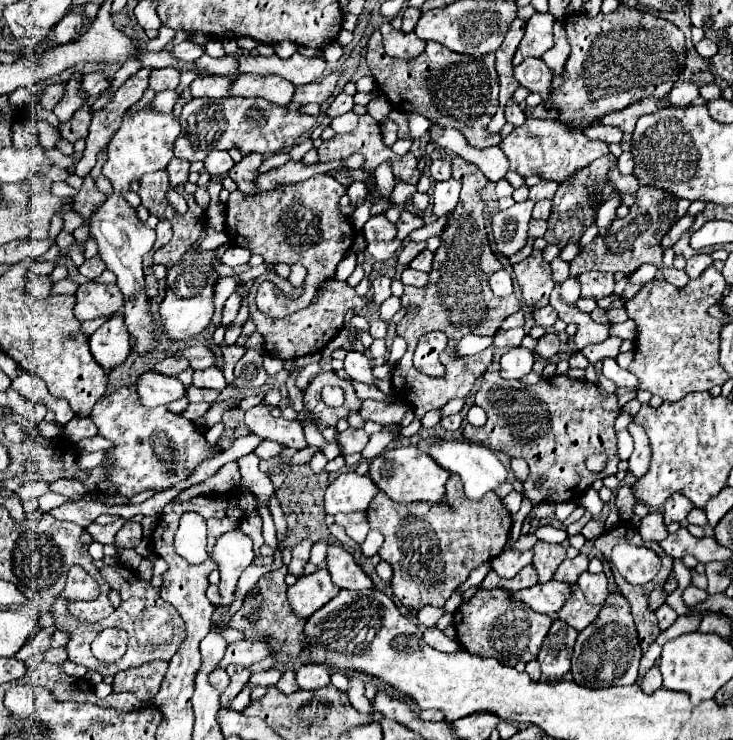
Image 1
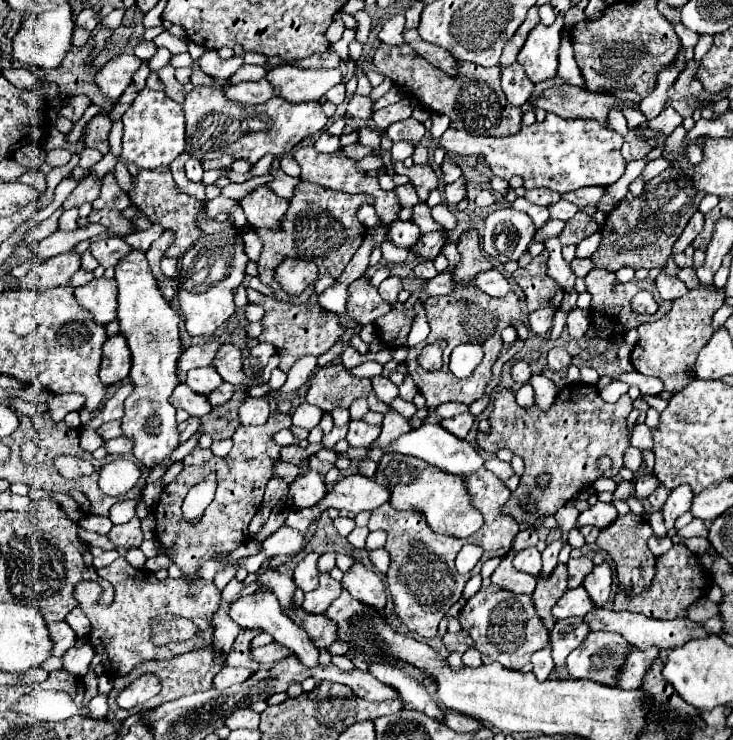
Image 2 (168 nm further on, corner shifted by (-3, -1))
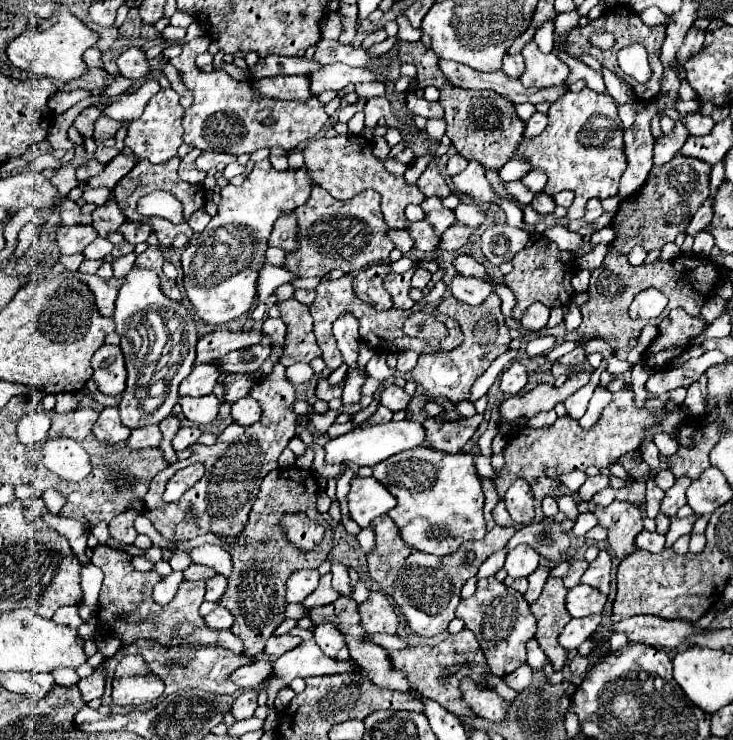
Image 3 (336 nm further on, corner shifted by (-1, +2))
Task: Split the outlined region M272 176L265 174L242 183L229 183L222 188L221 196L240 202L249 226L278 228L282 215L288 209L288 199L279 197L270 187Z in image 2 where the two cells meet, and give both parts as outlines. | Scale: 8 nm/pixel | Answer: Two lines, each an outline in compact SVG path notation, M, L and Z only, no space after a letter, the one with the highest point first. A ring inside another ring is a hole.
M265 174L262 176L254 176L254 178L242 183L229 183L229 185L222 188L220 195L240 202L252 189L259 187L259 185L268 185L272 180L270 174Z
M268 185L252 189L240 201L249 226L259 228L278 228L282 215L288 209L288 199L279 197Z

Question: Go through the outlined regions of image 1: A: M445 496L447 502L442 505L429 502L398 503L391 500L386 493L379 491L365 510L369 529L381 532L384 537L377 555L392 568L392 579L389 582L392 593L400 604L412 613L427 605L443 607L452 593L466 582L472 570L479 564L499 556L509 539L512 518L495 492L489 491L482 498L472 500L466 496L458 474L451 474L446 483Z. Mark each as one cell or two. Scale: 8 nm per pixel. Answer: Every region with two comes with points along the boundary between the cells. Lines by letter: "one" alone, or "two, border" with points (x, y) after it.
A: one

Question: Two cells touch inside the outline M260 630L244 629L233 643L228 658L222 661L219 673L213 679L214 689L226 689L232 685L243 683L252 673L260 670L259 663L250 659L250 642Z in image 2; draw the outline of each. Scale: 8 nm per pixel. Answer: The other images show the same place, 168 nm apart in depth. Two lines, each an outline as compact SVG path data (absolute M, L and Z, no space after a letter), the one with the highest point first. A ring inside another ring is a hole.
M244 629L233 643L232 651L229 652L228 658L222 661L222 665L234 668L246 668L250 671L257 672L260 670L259 663L250 659L250 642L260 630Z
M221 665L219 673L217 673L213 679L213 688L222 690L226 689L226 687L243 683L252 673L254 672L250 671L250 669Z

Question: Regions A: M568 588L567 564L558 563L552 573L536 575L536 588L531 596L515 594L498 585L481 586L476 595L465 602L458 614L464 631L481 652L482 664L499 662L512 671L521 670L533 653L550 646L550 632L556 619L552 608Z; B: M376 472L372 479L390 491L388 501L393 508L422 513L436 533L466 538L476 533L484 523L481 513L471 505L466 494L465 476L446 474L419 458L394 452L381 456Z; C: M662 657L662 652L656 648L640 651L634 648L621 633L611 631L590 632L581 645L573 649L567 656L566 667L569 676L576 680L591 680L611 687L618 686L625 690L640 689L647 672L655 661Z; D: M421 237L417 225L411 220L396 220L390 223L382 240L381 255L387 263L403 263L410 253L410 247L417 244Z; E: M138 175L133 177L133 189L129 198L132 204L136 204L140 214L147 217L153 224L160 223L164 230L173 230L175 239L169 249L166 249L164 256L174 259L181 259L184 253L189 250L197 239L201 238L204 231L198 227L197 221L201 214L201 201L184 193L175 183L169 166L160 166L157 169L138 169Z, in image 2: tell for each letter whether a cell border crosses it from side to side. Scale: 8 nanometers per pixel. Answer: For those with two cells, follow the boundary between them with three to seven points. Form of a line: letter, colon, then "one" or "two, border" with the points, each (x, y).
A: two, border (531, 596), (536, 611), (549, 632)
B: one
C: two, border (634, 649), (624, 659), (623, 668), (619, 673), (618, 685)
D: two, border (385, 239), (392, 241), (398, 246), (409, 248)
E: one

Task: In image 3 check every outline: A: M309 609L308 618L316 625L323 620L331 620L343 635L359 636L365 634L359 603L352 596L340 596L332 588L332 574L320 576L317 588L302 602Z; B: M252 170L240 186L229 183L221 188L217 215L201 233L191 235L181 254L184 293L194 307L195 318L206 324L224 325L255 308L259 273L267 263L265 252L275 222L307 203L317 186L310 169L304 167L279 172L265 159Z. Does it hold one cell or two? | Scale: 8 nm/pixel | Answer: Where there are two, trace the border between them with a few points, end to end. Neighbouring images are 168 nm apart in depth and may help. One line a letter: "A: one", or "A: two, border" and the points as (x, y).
A: two, border (340, 597), (331, 603), (312, 608), (309, 611)
B: one

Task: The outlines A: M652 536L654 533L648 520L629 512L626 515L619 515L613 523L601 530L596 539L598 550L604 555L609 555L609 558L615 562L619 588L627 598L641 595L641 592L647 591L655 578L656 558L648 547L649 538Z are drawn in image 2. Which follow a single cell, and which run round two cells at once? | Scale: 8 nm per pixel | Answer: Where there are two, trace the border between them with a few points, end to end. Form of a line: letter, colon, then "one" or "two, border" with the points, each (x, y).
A: one

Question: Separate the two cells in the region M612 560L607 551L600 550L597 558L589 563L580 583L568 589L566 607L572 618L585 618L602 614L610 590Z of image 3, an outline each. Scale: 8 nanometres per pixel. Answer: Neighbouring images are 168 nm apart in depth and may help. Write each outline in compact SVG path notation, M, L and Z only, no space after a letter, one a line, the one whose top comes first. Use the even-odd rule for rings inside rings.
M604 549L600 550L597 558L589 563L587 571L581 576L580 583L592 586L592 588L599 590L599 592L608 595L610 592L611 562L609 553Z
M579 583L568 589L566 607L572 618L585 618L592 614L602 614L607 595L586 584Z

